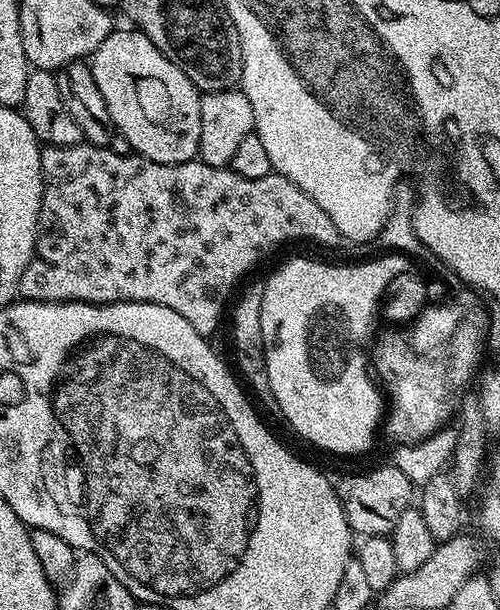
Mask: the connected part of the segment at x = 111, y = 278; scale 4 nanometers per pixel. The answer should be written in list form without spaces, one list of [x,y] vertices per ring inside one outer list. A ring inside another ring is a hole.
[[[86,142],[73,146],[46,145],[41,151],[41,170],[43,205],[39,211],[39,237],[35,239],[35,257],[31,259],[29,266],[25,266],[25,274],[21,274],[18,295],[23,300],[41,300],[44,304],[58,304],[61,300],[82,300],[85,304],[115,304],[118,300],[132,300],[169,306],[169,310],[177,310],[177,314],[181,314],[181,318],[185,318],[185,322],[189,322],[189,326],[193,326],[197,334],[211,338],[219,328],[219,319],[222,316],[224,319],[225,309],[232,299],[231,287],[270,248],[275,248],[286,240],[312,240],[315,244],[335,244],[341,240],[337,226],[333,226],[333,218],[329,218],[329,214],[325,214],[325,210],[321,210],[321,206],[317,206],[317,202],[313,202],[313,198],[309,198],[305,190],[301,190],[289,178],[278,174],[265,178],[241,178],[241,174],[232,172],[230,167],[214,168],[198,158],[180,164],[162,164],[138,154],[113,154],[110,146],[99,148]]]

